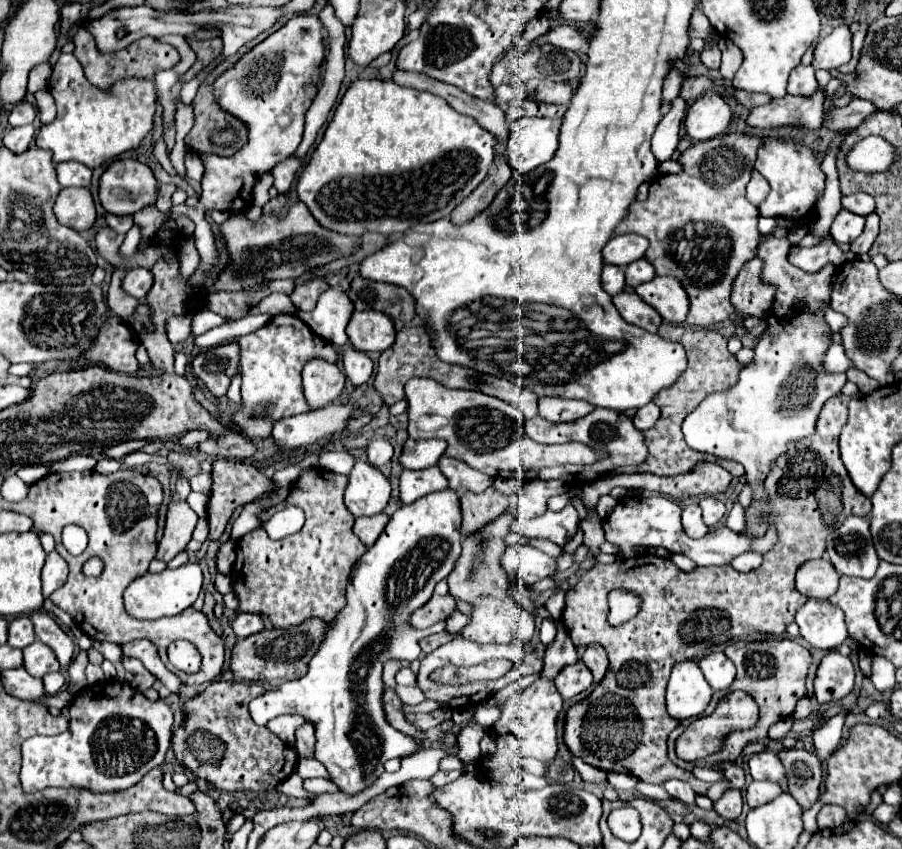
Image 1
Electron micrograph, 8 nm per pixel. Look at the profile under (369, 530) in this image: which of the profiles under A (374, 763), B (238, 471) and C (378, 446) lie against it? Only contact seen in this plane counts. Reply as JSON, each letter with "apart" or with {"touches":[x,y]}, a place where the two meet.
{"A":{"touches":[381,532]},"B":"apart","C":"apart"}

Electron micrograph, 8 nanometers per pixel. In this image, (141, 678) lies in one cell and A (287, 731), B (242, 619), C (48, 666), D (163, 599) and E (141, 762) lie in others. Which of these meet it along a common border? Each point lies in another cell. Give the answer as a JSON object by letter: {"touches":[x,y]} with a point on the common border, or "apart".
{"A":"apart","B":"apart","C":"apart","D":"apart","E":{"touches":[135,687]}}

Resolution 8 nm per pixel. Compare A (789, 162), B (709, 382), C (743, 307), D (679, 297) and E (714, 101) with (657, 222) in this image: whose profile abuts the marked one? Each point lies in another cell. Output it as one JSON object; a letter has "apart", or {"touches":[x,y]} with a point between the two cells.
{"A":{"touches":[756,155]},"B":{"touches":[699,327]},"C":{"touches":[733,283]},"D":{"touches":[683,288]},"E":{"touches":[712,138]}}

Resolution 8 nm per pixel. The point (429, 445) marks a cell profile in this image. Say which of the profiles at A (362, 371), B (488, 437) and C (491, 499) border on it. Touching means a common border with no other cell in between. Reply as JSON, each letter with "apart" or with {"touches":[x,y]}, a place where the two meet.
{"A":"apart","B":{"touches":[432,438]},"C":"apart"}

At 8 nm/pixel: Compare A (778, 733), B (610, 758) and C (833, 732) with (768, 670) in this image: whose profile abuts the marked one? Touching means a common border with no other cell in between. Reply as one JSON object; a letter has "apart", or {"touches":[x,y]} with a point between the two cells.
{"A":{"touches":[774,723]},"B":{"touches":[773,636]},"C":"apart"}

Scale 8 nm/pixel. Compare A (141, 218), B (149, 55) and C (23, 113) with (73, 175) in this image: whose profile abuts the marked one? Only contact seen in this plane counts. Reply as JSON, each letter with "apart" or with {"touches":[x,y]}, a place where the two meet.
{"A":"apart","B":"apart","C":"apart"}

